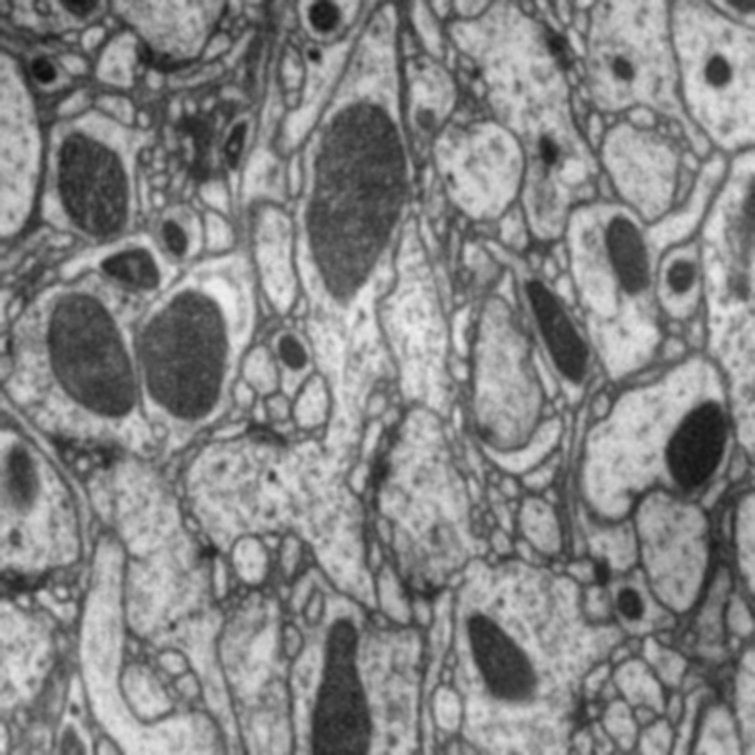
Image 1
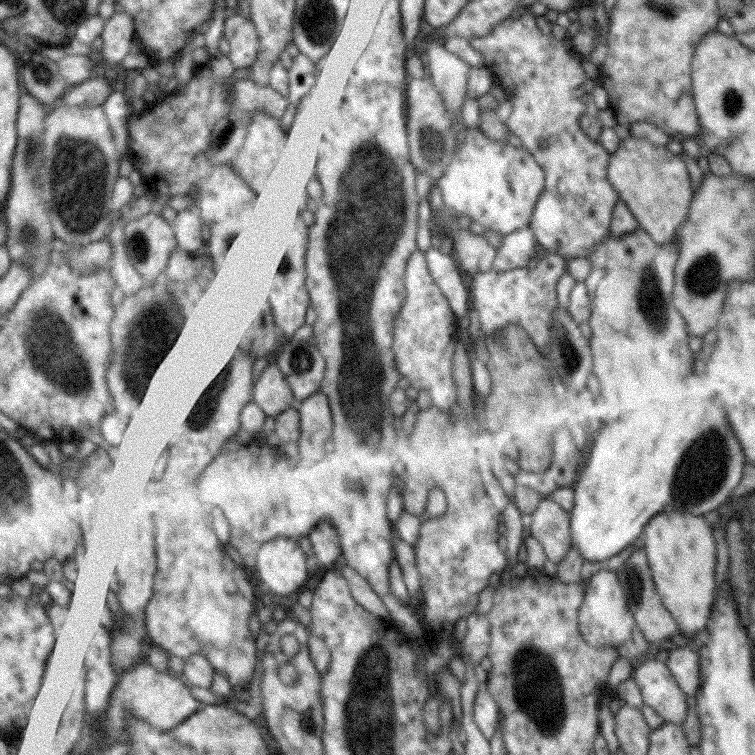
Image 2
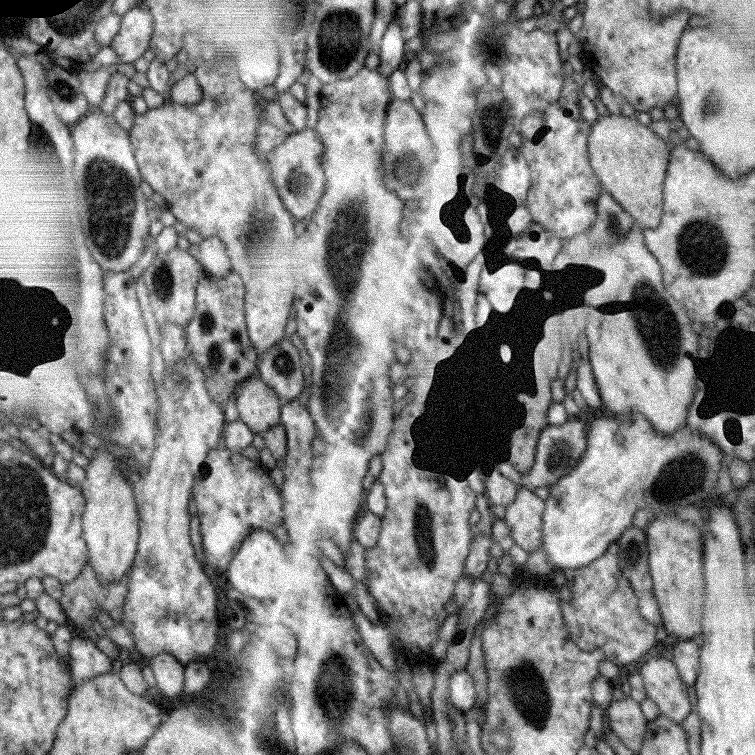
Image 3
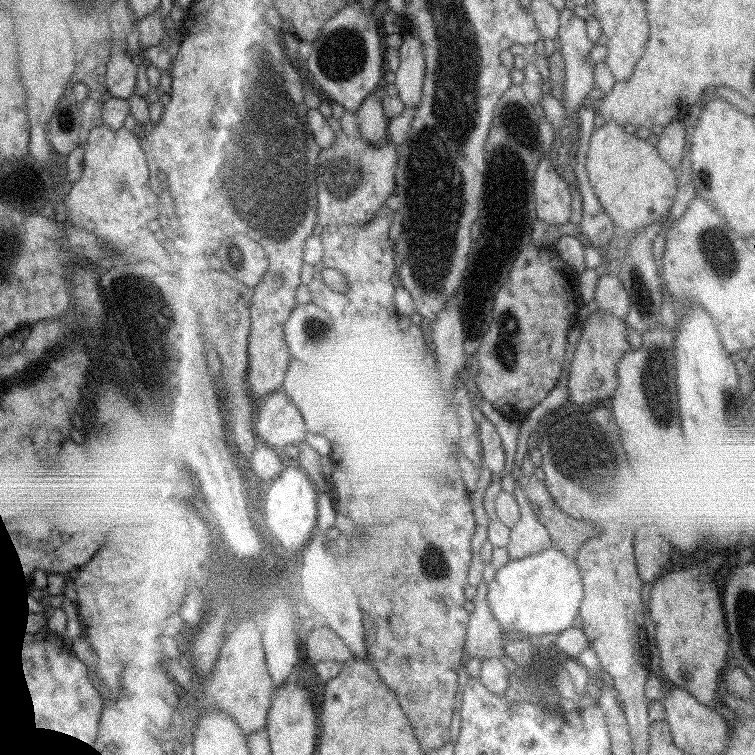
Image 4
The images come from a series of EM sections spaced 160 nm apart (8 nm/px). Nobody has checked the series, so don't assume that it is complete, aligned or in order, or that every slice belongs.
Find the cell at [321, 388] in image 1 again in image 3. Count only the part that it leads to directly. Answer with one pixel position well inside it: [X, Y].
[296, 419]

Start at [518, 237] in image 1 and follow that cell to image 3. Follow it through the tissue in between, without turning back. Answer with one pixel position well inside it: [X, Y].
[468, 293]

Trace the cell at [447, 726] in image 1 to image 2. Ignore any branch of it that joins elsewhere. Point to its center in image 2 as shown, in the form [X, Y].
[486, 711]

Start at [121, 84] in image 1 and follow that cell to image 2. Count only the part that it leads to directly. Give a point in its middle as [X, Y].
[119, 31]

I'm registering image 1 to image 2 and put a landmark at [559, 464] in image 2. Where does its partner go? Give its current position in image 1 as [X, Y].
[537, 461]

